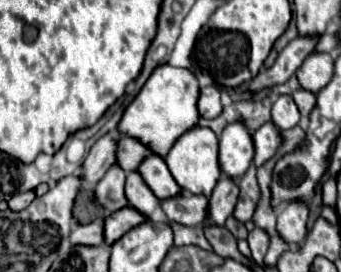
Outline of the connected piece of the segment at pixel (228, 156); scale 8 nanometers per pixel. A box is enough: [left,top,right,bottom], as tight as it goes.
[219,121,255,179]

